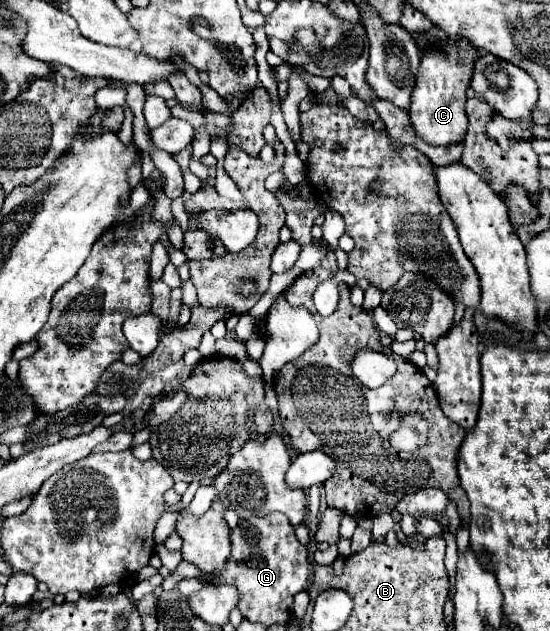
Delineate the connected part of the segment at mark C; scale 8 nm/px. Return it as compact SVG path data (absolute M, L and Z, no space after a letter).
M445 41L445 53L429 49L421 57L421 67L417 71L417 83L411 95L409 117L411 125L425 143L433 147L451 147L455 143L463 143L467 135L467 113L465 113L465 89L469 87L473 61L477 57L477 49L469 41Z

